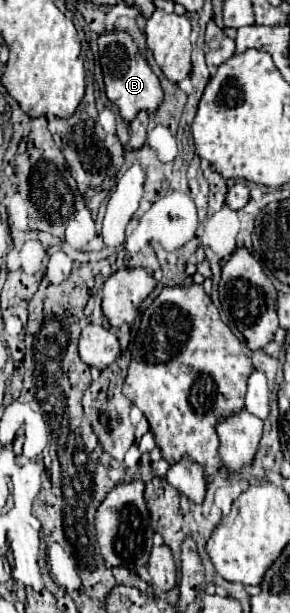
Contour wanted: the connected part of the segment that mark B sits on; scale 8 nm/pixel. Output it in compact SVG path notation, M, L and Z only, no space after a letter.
M113 32L103 34L99 38L99 60L103 70L103 82L105 82L105 94L109 102L113 102L119 108L119 116L125 122L131 122L141 110L153 112L157 106L161 106L161 86L155 72L149 68L147 60L139 54L135 42L127 32Z

